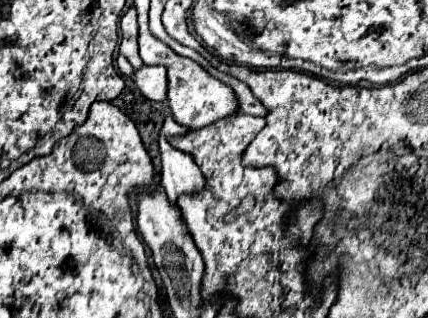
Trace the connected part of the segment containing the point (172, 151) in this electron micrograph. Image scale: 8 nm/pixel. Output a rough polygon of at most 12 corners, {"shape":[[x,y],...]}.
{"shape":[[169,115],[159,135],[161,185],[175,205],[203,189],[203,173],[169,135],[187,133]]}

